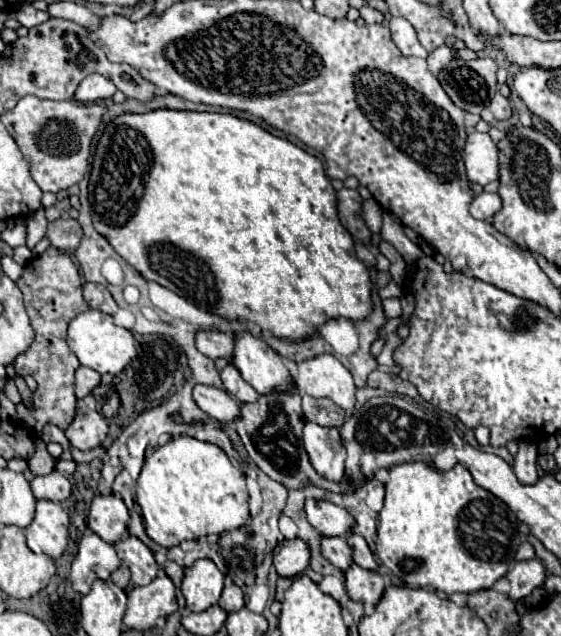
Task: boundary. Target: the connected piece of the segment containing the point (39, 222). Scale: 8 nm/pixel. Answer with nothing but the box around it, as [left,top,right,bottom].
[27,209,47,249]

